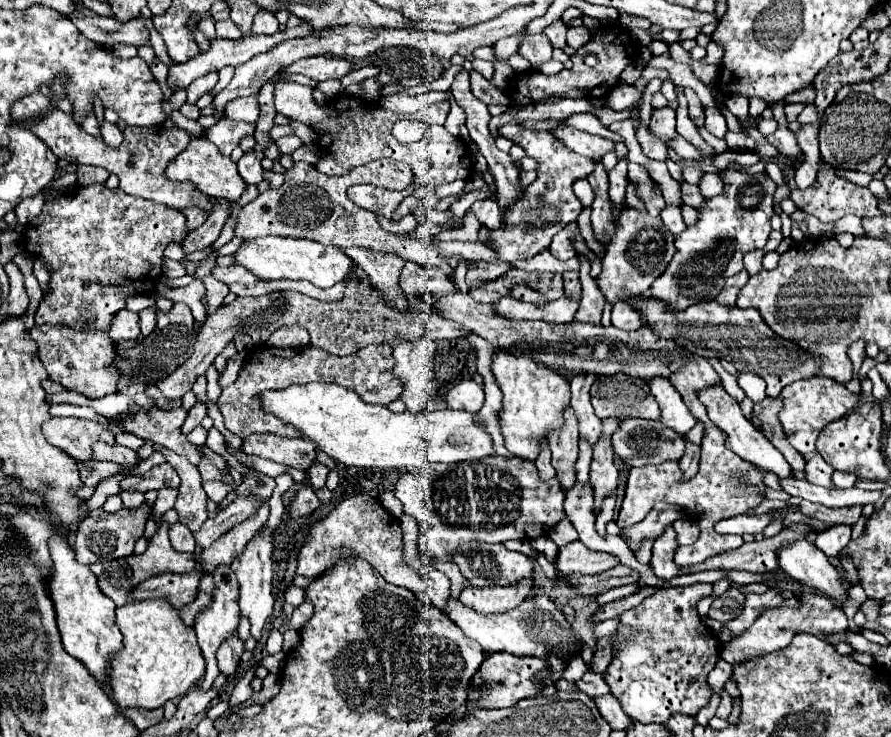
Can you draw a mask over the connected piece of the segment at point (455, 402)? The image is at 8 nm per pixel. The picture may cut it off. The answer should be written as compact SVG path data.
M464 379L448 391L446 403L452 409L462 409L462 411L468 411L468 413L476 413L484 403L484 391L474 379Z

